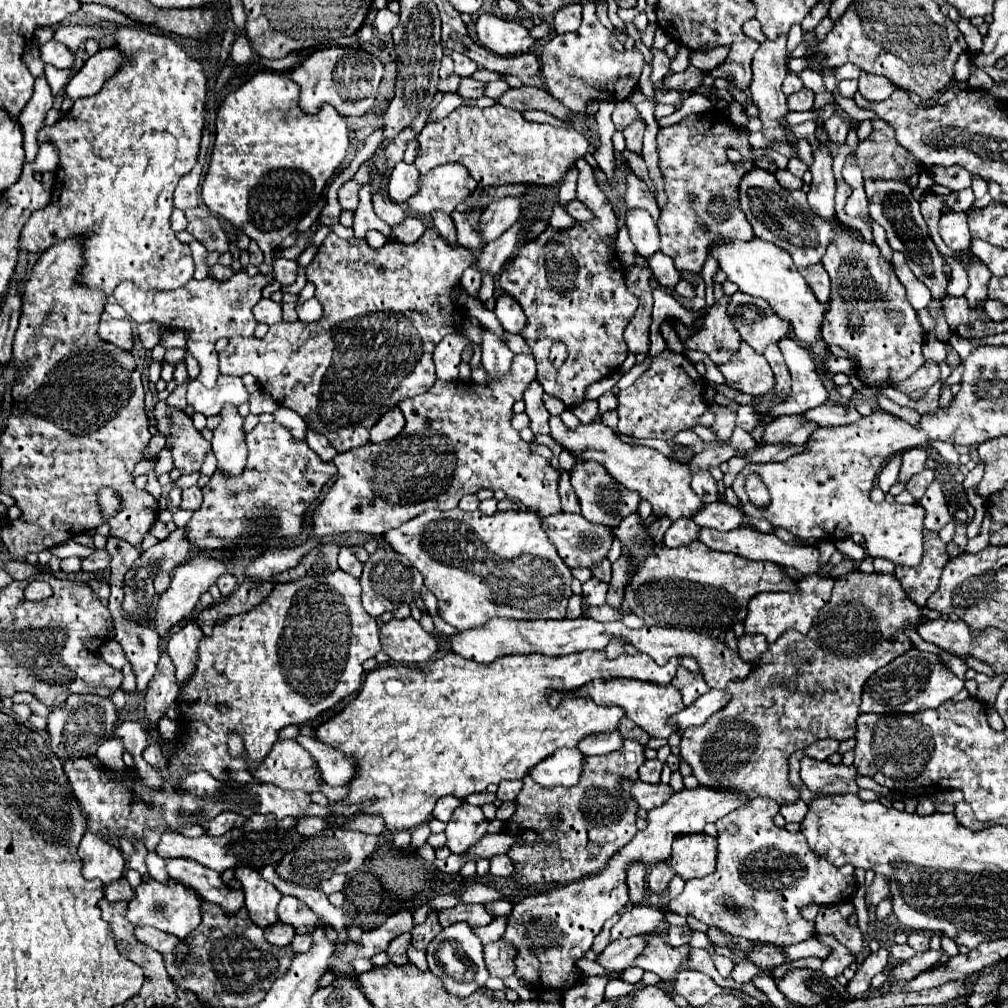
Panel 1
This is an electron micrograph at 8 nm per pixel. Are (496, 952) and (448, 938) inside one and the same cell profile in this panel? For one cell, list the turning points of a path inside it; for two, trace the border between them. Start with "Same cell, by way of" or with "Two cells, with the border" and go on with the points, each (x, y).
Two cells, with the border (484, 946), (484, 962), (488, 974), (490, 976)

